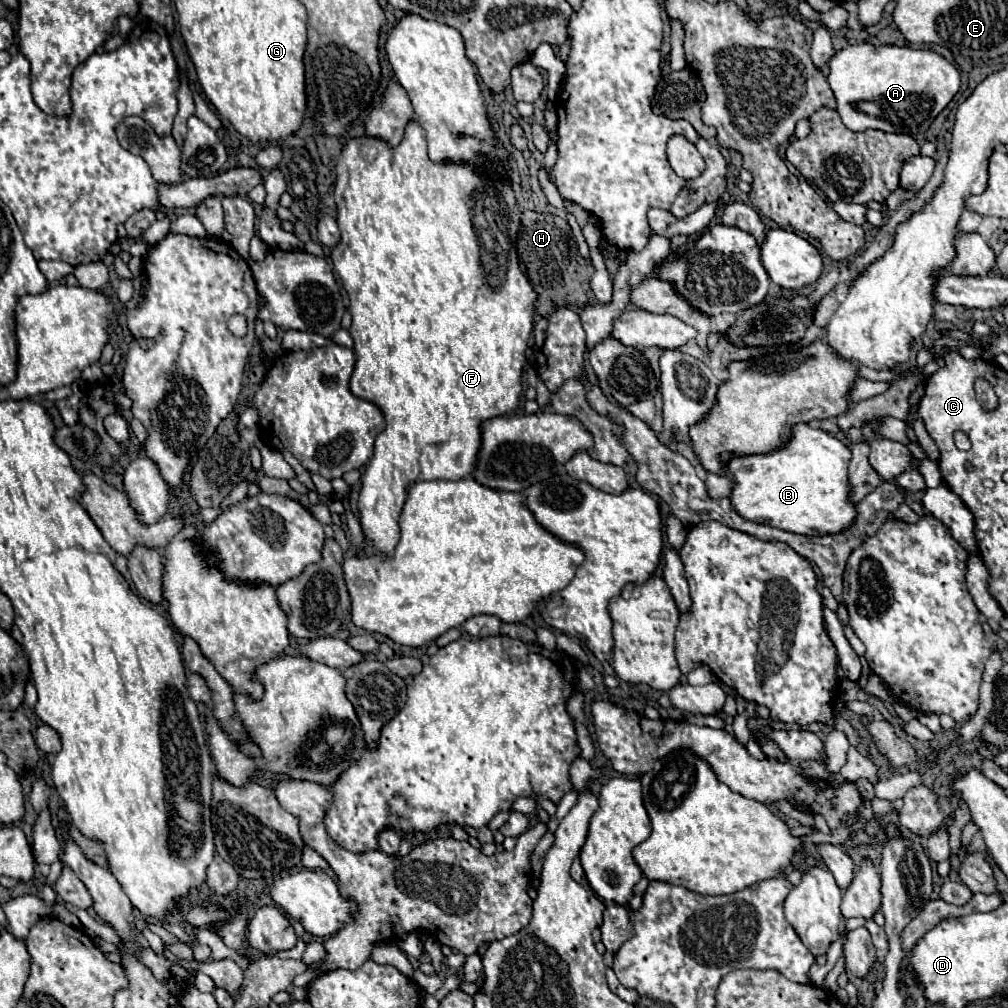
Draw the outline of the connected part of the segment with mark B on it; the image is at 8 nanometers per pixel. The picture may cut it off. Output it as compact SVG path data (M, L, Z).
M797 424L789 444L781 450L765 456L735 458L727 464L727 476L735 480L731 504L735 504L735 510L743 518L787 532L805 536L839 534L847 530L857 516L855 504L849 500L849 460L851 450L841 440L821 428Z

